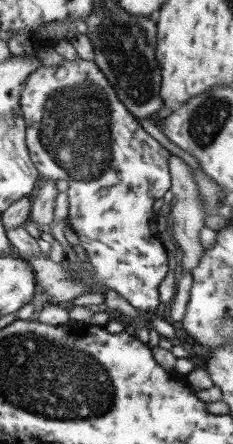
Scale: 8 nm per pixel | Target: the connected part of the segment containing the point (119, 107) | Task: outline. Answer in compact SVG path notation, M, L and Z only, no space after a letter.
M64 59L62 65L56 69L51 67L49 73L51 75L45 75L47 81L37 81L35 72L31 73L22 91L30 156L42 179L64 179L69 182L71 196L67 221L77 232L81 246L90 259L91 265L81 263L81 266L87 267L93 282L102 282L139 311L154 312L161 305L159 287L169 273L169 255L157 227L155 201L165 197L165 193L172 189L172 155L143 129L95 60Z

